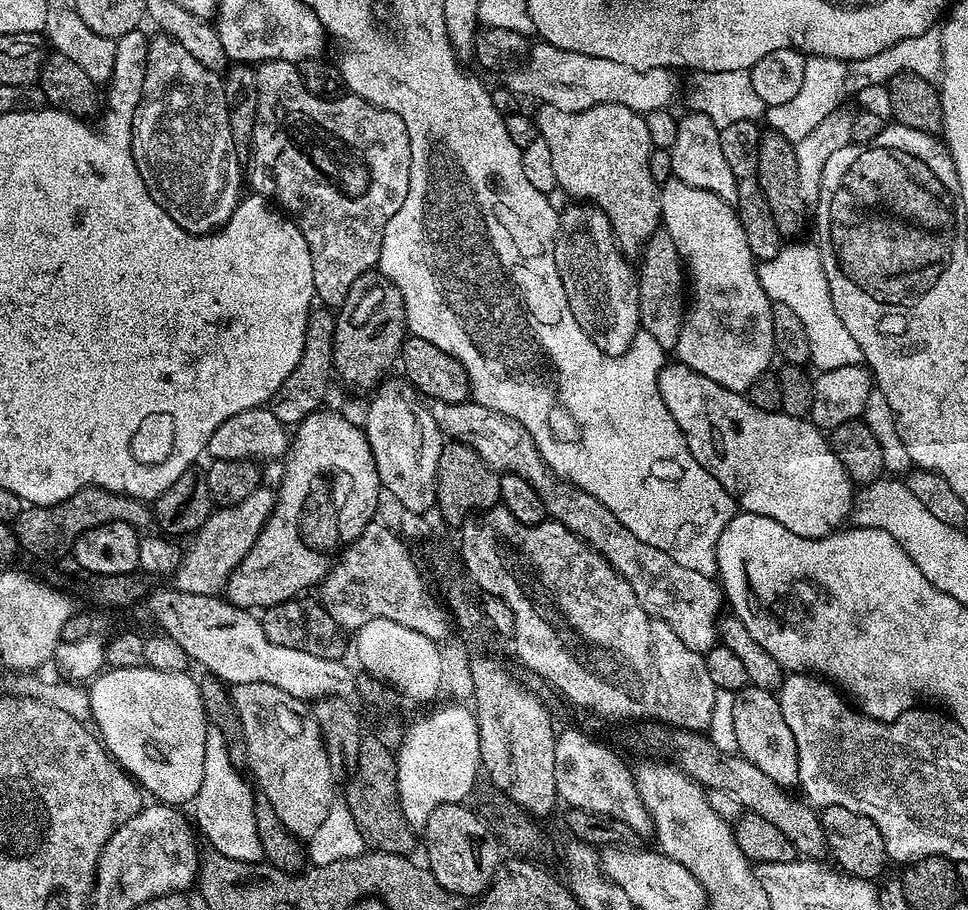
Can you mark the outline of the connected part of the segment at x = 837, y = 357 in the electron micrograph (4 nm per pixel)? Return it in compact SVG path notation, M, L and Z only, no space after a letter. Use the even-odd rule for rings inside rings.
M800 242L785 243L780 252L774 254L774 258L761 260L757 263L756 273L758 274L758 282L762 282L762 290L766 290L768 299L773 304L790 306L790 310L794 310L794 314L798 314L802 326L806 326L806 338L810 338L810 364L813 369L816 367L817 373L838 370L838 366L846 366L847 364L864 364L862 346L858 346L858 342L854 342L850 330L846 330L846 326L842 326L842 318L838 318L838 310L834 310L834 302L830 298L830 286L826 282L826 270L822 270L819 248L812 242L808 242L808 244L796 243Z

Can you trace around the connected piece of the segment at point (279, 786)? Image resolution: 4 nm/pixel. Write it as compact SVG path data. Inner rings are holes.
M266 682L233 684L230 693L246 744L246 768L252 771L255 787L269 798L288 832L308 840L334 801L330 753L324 749L315 715L305 701L296 700L274 686L266 686Z

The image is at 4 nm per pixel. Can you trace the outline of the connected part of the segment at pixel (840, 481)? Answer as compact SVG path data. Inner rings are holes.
M679 362L665 363L663 370L658 374L658 390L662 394L662 402L666 402L666 410L670 410L670 414L674 414L674 422L678 422L678 426L684 431L684 437L690 446L690 454L694 454L696 461L710 474L714 474L714 478L718 478L718 482L722 482L722 486L731 494L733 500L743 511L762 514L766 518L774 518L774 522L782 522L782 526L786 526L786 530L791 530L793 534L811 540L831 536L833 532L845 527L846 521L852 515L854 485L851 478L846 474L842 462L838 462L829 437L821 429L817 428L811 419L802 416L791 416L782 411L767 412L766 410L758 410L758 406L754 406L748 401L747 395L734 390L726 390L726 386L718 386L718 382L710 382L710 378L706 378L706 374L698 374L698 370L690 370L690 366Z

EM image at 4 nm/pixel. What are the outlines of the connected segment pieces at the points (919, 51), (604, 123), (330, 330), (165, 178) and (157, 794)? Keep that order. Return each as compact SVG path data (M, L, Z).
M933 26L927 28L922 34L914 38L906 38L870 58L861 60L839 60L833 56L808 56L806 70L802 77L802 86L790 102L782 102L782 106L768 108L766 112L767 127L771 131L782 134L782 138L798 141L806 138L822 118L826 118L845 103L844 99L855 97L858 90L887 85L888 79L899 72L916 74L916 60L924 56L924 48L920 43L928 40L928 36L940 36L940 28Z
M545 104L534 112L534 119L536 122L536 129L540 132L540 139L546 142L546 146L550 146L550 154L554 161L554 178L556 179L557 189L566 195L572 196L573 201L587 202L595 207L601 208L606 214L606 218L610 222L610 226L616 235L616 242L621 252L625 254L637 254L645 251L648 240L655 236L658 229L661 227L662 221L660 219L660 190L661 185L654 182L654 177L650 174L650 154L652 153L653 144L650 140L649 131L647 130L645 117L641 113L630 110L626 106L618 106L617 104L603 104L602 106L594 106L590 110L582 110L581 112L563 112L554 106Z
M313 307L308 315L306 326L306 342L302 350L302 358L298 366L294 366L294 374L286 378L286 382L278 389L276 395L270 401L270 407L274 418L285 426L300 424L307 416L321 411L324 395L328 392L328 379L333 379L334 369L334 330L336 329L335 315L327 307Z
M163 34L153 35L148 42L146 78L142 82L142 98L134 110L132 123L132 153L138 174L142 182L146 182L154 202L158 202L158 206L162 206L162 210L166 210L166 214L190 234L205 236L207 232L221 228L241 203L242 162L230 130L221 73L202 66L198 58Z
M147 666L138 668L108 668L101 671L100 675L91 681L87 691L90 706L92 707L91 719L94 721L94 724L95 722L97 724L95 724L95 727L98 729L99 739L102 741L104 747L107 748L108 755L136 781L137 785L149 797L152 795L152 798L155 798L157 801L173 806L184 806L195 800L198 794L198 786L202 786L202 762L206 758L206 734L210 727L206 710L203 708L202 694L200 693L197 677L192 677L192 674L188 672L163 672L162 670L154 670Z

